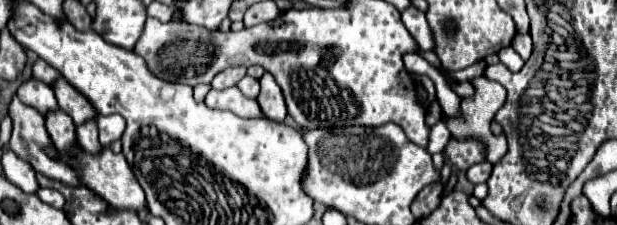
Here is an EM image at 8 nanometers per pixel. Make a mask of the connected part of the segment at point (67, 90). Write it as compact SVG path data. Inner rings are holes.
M57 78L53 82L53 90L55 90L55 98L57 98L59 108L63 112L67 112L77 126L87 122L87 118L97 116L95 108L87 102L87 98L83 98L83 94L79 94L71 84L67 84L65 78Z

